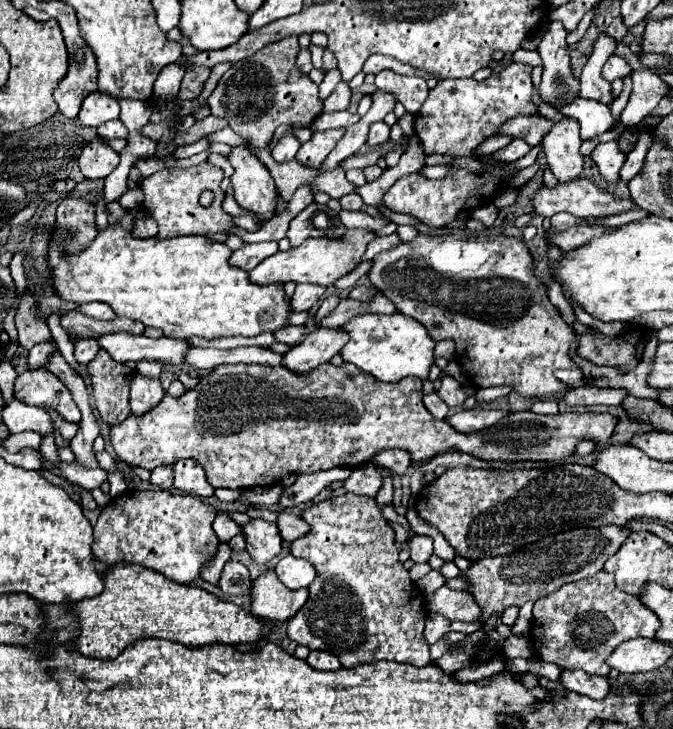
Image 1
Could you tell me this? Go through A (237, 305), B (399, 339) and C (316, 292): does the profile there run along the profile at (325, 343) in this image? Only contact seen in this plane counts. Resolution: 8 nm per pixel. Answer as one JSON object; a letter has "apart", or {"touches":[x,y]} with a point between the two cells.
{"A":"apart","B":{"touches":[348,338]},"C":"apart"}

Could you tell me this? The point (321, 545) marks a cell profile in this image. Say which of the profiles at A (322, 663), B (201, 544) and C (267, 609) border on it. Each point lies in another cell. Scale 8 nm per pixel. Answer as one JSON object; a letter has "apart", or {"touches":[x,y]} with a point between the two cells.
{"A":{"touches":[331,652]},"B":"apart","C":{"touches":[301,607]}}

